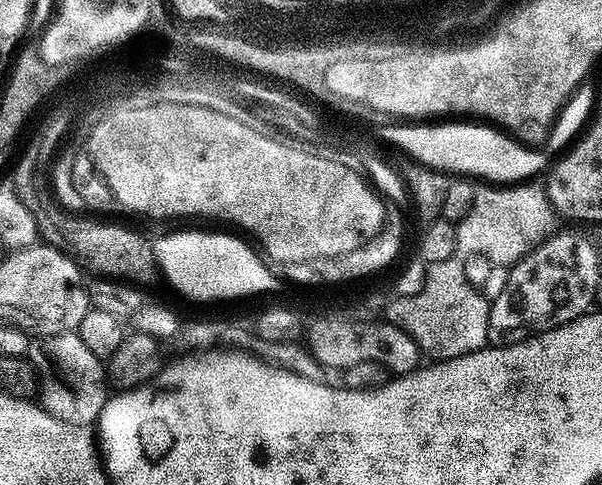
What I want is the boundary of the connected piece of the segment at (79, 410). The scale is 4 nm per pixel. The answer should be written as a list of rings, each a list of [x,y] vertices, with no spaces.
[[[77,333],[41,340],[37,344],[32,362],[42,378],[40,403],[48,414],[81,427],[97,424],[108,398],[108,367],[103,360],[96,357],[96,353],[92,353],[92,349],[88,349],[88,345],[84,345]]]

